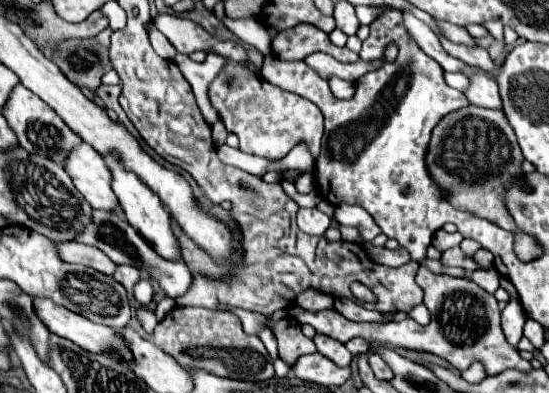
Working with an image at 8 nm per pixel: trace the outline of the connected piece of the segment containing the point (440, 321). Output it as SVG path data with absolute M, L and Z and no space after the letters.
M420 266L416 282L424 288L424 304L428 306L432 320L428 326L418 326L414 320L402 320L402 322L352 322L344 318L336 310L324 310L324 312L308 312L300 306L290 306L288 314L294 316L300 324L310 324L316 328L316 332L328 334L340 342L348 342L354 336L360 336L372 344L378 346L392 346L392 348L406 348L416 352L430 352L444 360L448 360L458 372L466 370L474 360L480 360L486 366L488 376L494 376L504 370L520 370L530 372L532 364L520 358L518 350L512 348L500 328L500 308L492 294L486 290L480 290L472 280L468 278L454 278L454 276L438 276L432 274L428 268Z

